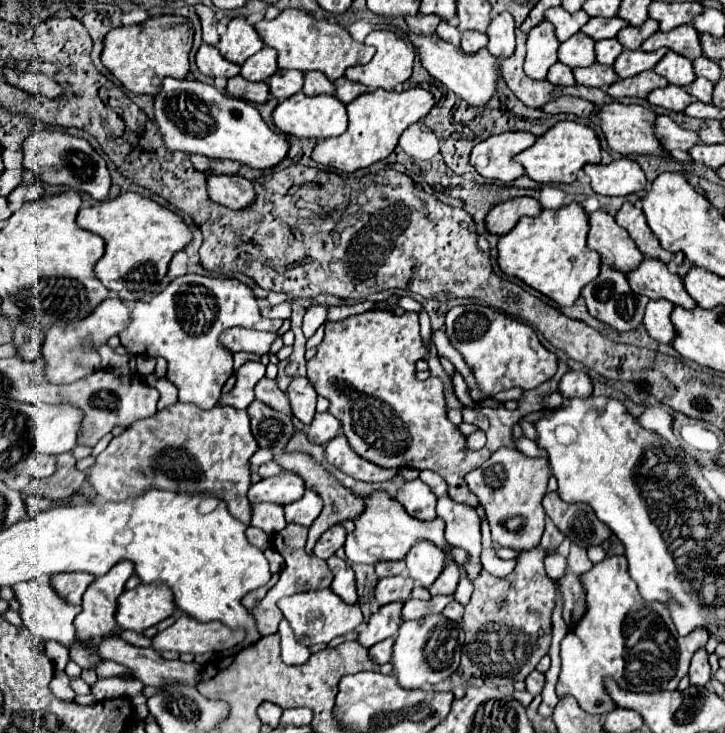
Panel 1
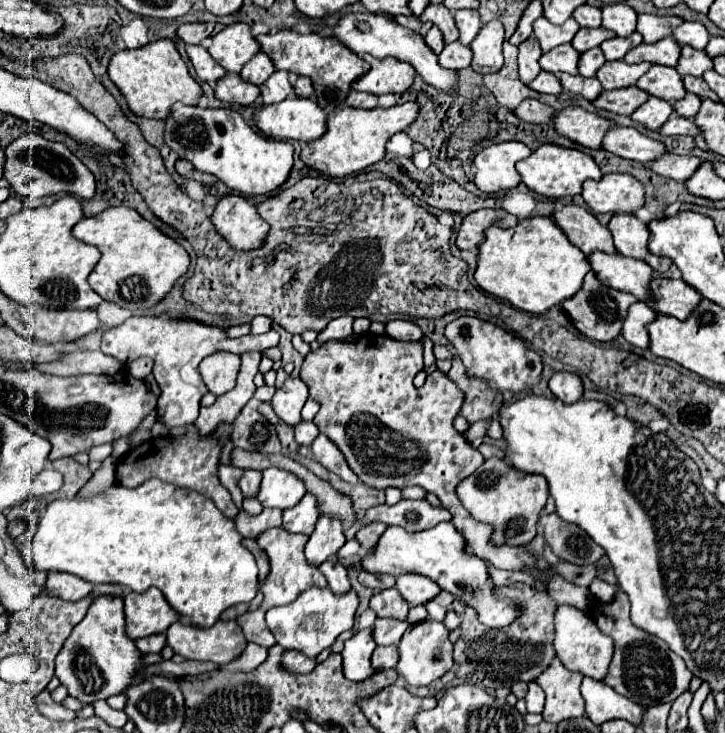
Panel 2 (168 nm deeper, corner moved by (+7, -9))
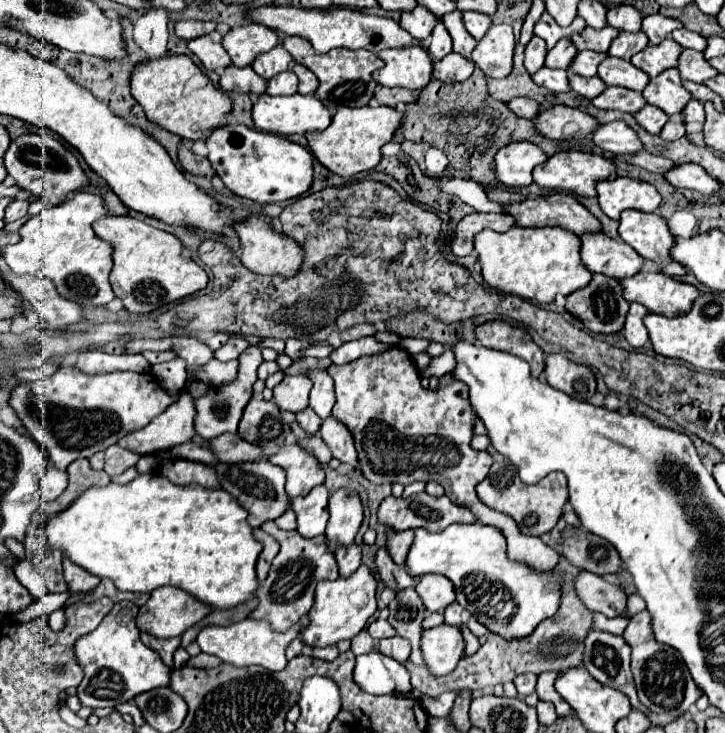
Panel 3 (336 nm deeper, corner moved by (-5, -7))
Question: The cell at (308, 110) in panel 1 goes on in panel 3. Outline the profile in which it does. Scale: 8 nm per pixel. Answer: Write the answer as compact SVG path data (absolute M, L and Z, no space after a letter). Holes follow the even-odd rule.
M266 93L258 95L252 105L252 121L254 127L260 131L276 133L276 135L294 135L294 133L306 133L306 131L322 131L330 125L332 115L328 109L316 99L316 95L288 95L288 97L270 97Z

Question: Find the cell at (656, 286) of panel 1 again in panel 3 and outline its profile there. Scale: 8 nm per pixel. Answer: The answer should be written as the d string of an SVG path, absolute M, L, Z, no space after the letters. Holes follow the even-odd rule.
M604 233L580 235L582 263L592 273L610 275L614 279L632 277L642 269L644 259L626 243L614 241Z

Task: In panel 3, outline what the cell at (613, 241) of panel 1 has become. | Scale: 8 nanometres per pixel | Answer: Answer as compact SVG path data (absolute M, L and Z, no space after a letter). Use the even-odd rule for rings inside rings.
M550 193L546 197L508 203L502 205L502 211L512 215L518 227L558 225L576 235L600 231L598 219L568 193Z

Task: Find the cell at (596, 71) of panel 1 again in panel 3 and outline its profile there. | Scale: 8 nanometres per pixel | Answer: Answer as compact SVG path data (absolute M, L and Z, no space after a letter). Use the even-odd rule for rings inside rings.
M572 73L568 79L570 79L570 89L572 89L574 93L586 97L586 99L594 99L596 95L600 95L600 91L606 89L606 85L602 83L600 77L590 77L590 79L586 79L586 77L580 77L580 75L574 75L574 73Z

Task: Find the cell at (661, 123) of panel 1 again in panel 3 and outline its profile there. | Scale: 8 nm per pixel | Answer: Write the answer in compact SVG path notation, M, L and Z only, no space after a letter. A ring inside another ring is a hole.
M624 121L600 123L598 129L592 133L592 141L602 151L608 151L614 155L632 155L642 149L638 135Z

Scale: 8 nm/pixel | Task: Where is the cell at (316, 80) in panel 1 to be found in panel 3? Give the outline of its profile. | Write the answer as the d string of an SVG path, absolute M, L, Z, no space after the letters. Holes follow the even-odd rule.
M294 65L292 67L292 71L296 73L296 77L298 77L298 81L300 81L300 85L298 85L298 93L302 93L302 95L308 95L308 93L314 93L316 89L318 89L318 79L316 79L316 75L310 71L310 69L306 69L304 65Z

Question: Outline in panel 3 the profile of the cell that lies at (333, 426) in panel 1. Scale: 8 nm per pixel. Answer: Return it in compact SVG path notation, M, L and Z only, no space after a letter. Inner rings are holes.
M306 407L304 411L298 411L298 413L296 413L296 421L298 421L300 427L302 427L304 431L308 431L310 435L318 433L320 423L322 423L322 419L320 419L320 417L310 409L310 407Z

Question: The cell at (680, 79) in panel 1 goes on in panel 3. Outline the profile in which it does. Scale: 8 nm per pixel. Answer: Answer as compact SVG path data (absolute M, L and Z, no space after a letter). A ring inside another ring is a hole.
M666 69L660 77L650 79L642 91L642 97L646 103L660 107L670 117L680 113L692 99L692 95L682 87L682 79L676 69Z

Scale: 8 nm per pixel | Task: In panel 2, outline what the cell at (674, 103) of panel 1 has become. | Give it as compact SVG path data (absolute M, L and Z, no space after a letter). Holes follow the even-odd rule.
M650 97L630 117L634 121L644 123L648 129L660 129L672 115L674 115L674 109L668 101L660 101L660 97Z

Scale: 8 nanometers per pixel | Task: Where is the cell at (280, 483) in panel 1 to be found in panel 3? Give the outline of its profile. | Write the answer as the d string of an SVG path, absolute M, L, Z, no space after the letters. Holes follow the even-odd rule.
M298 443L284 445L270 457L270 461L286 471L286 493L290 499L308 495L312 487L324 483L324 469L320 461Z

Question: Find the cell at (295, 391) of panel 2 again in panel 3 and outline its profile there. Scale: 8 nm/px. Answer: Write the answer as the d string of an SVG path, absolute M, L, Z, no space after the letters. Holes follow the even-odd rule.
M284 375L284 379L274 387L274 401L280 409L298 413L308 407L308 395L312 381L306 375Z

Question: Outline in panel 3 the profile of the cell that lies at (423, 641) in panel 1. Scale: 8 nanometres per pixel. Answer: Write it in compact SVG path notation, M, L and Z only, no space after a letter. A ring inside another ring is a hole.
M440 625L422 633L422 655L432 675L448 675L458 665L464 653L460 627Z

